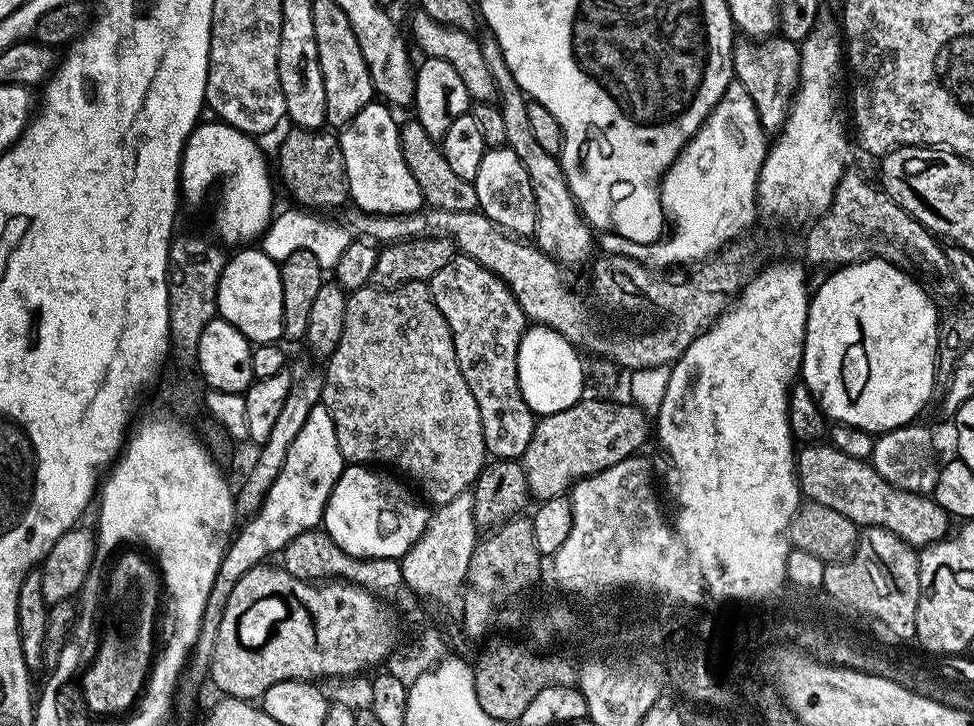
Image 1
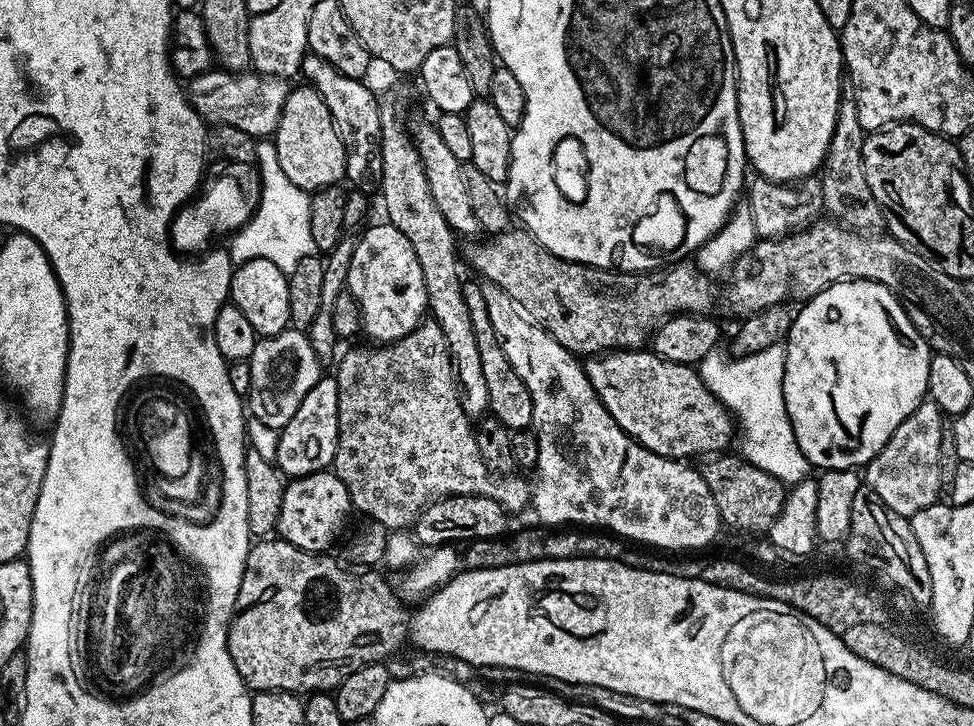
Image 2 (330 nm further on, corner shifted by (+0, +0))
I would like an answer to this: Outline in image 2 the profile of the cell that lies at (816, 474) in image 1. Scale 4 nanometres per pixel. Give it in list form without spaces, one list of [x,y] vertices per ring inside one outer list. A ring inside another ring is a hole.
[[[613,350],[605,356],[597,354],[591,357],[591,359],[584,364],[584,372],[590,378],[590,386],[594,386],[598,398],[606,406],[610,418],[614,418],[614,422],[618,422],[618,426],[626,435],[633,436],[639,444],[646,446],[646,450],[650,450],[654,454],[658,454],[659,456],[669,456],[672,460],[688,462],[693,459],[691,456],[707,458],[713,454],[723,453],[725,449],[727,449],[724,447],[726,447],[731,440],[733,443],[734,417],[732,413],[729,412],[728,407],[726,407],[723,402],[721,402],[721,400],[719,400],[718,397],[709,390],[709,388],[704,384],[704,380],[701,378],[699,371],[697,371],[697,369],[691,364],[679,364],[678,362],[664,360],[651,350]]]

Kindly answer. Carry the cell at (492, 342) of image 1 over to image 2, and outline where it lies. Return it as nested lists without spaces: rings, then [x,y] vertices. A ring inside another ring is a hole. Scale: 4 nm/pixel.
[[[465,283],[464,297],[466,307],[470,310],[470,322],[474,326],[474,334],[478,338],[478,354],[482,358],[482,374],[486,374],[486,390],[488,391],[488,412],[513,430],[531,425],[534,406],[530,398],[530,390],[526,390],[526,382],[518,378],[518,374],[510,366],[498,338],[494,334],[494,326],[490,326],[490,313],[486,311],[486,302],[482,299],[480,284]]]

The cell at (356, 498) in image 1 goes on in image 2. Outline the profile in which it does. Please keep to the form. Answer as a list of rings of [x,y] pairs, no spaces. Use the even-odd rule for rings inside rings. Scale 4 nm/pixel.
[[[325,470],[309,476],[298,476],[287,481],[282,498],[282,514],[278,514],[276,532],[279,539],[307,552],[320,554],[335,542],[340,531],[345,531],[344,523],[348,520],[348,512],[352,511],[350,494],[335,471]]]

